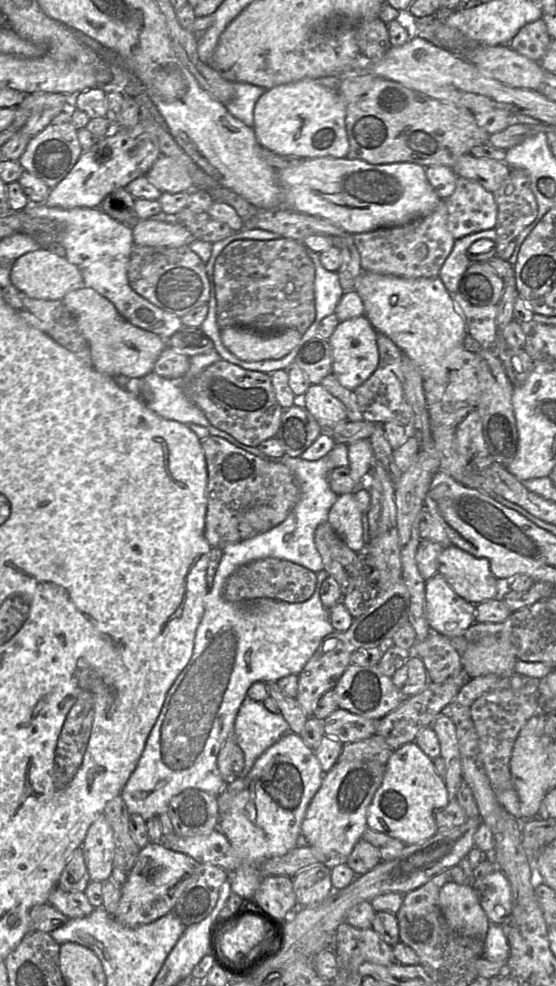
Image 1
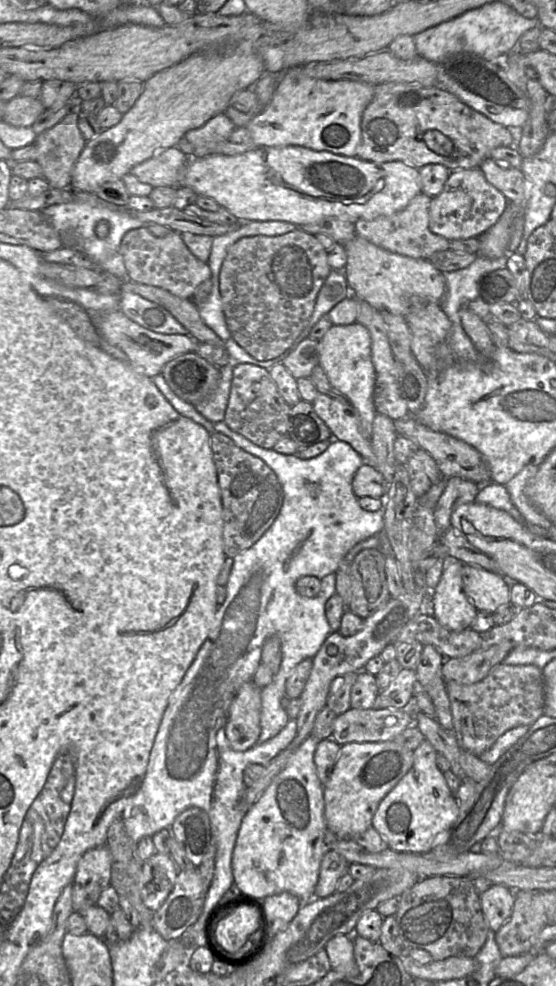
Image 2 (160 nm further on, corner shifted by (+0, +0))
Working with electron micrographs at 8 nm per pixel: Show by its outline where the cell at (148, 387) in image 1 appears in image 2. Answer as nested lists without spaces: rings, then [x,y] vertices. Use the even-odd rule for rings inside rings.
[[[232,362],[221,367],[220,380],[216,389],[205,399],[195,403],[196,410],[210,422],[224,422],[233,378],[233,367],[236,364],[239,363]]]

